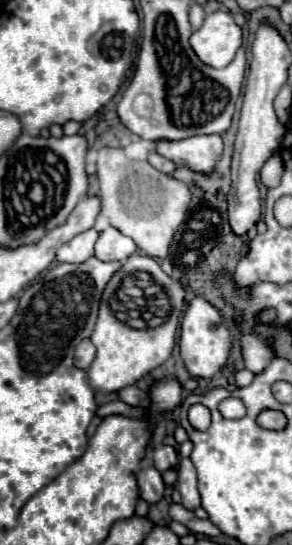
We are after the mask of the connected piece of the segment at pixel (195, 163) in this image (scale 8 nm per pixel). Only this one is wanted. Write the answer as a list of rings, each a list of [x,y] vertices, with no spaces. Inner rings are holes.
[[[218,134],[194,136],[178,142],[154,142],[156,152],[180,166],[188,166],[196,172],[212,172],[216,160],[222,154],[222,138]]]

